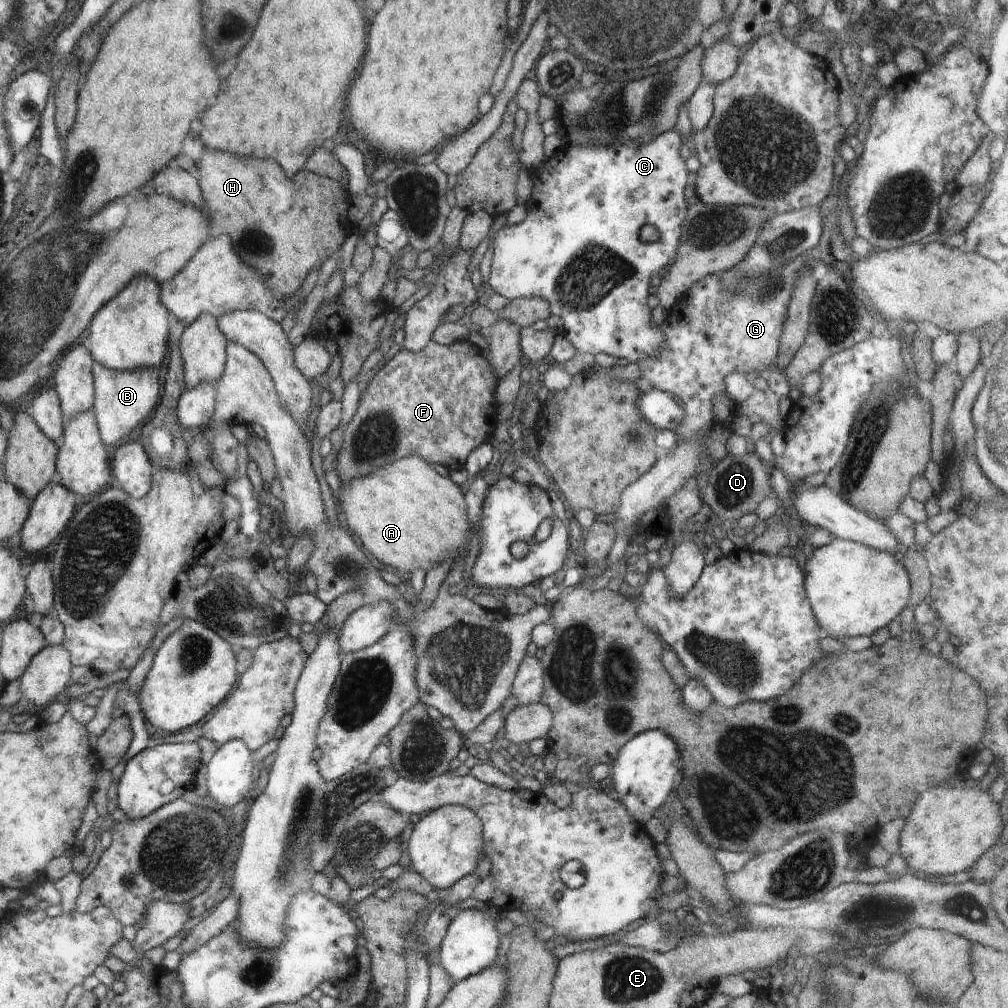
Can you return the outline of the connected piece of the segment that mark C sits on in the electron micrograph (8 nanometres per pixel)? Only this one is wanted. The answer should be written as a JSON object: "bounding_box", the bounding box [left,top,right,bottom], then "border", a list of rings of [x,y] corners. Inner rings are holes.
{"bounding_box":[488,129,688,363],"border":[[[675,129],[667,133],[660,134],[656,140],[650,142],[648,146],[638,146],[636,142],[614,142],[608,146],[572,146],[572,148],[563,147],[552,159],[545,159],[536,169],[538,178],[532,181],[532,196],[527,201],[528,216],[522,224],[514,226],[504,226],[496,234],[493,241],[493,257],[490,268],[490,278],[488,283],[492,291],[496,294],[512,301],[516,298],[531,298],[540,296],[544,298],[550,306],[551,320],[561,338],[565,338],[579,352],[588,354],[606,353],[614,358],[627,360],[628,363],[636,363],[638,360],[644,360],[646,356],[656,356],[664,348],[664,334],[660,326],[652,324],[652,314],[647,304],[647,298],[650,295],[652,276],[665,273],[676,260],[678,246],[680,244],[680,234],[682,224],[688,209],[684,190],[688,180],[687,167],[685,161],[680,156],[681,139]],[[650,225],[659,232],[658,240],[655,242],[643,242],[640,240],[640,229]]]}

